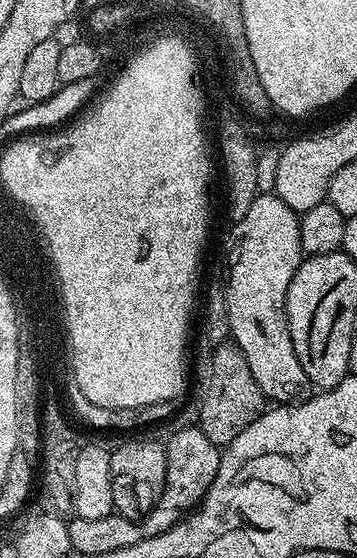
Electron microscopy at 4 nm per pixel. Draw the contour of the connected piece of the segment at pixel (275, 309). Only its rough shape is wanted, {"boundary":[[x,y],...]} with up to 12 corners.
{"boundary":[[260,193],[233,224],[233,342],[263,396],[307,394],[286,320],[299,212]]}

